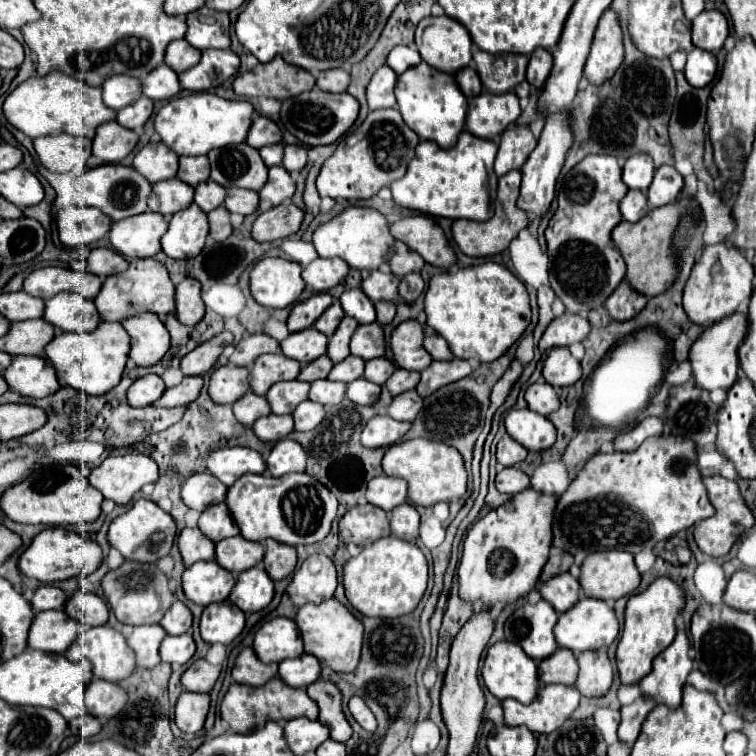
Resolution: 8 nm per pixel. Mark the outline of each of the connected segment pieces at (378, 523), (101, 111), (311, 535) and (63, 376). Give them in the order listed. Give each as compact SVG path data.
M357 505L339 521L339 539L359 547L391 535L387 513L375 505Z
M51 71L45 77L23 81L15 91L7 95L3 103L3 113L15 129L23 131L31 139L49 133L69 133L93 139L95 129L101 123L115 119L115 111L105 107L105 103L101 101L99 87L89 87L87 83L81 83L59 71Z
M245 473L229 487L225 503L245 539L265 541L271 537L293 547L311 545L325 539L337 515L335 495L307 473L289 473L279 479Z
M101 323L91 333L57 333L45 347L47 359L57 371L61 385L69 385L87 395L103 395L119 381L129 355L129 335L121 323Z

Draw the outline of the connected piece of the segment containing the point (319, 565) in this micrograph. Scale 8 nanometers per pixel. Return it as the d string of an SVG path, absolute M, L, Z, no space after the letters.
M315 553L303 561L303 565L295 571L287 593L291 601L301 607L305 603L321 603L333 597L337 587L337 571L333 561L323 555Z

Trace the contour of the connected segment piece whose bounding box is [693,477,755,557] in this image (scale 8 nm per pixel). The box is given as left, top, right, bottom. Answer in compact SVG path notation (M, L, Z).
M703 477L703 485L707 487L707 493L709 493L709 499L711 499L711 505L715 507L715 515L709 517L709 519L703 519L695 525L695 543L699 545L699 549L705 553L705 555L711 555L711 557L723 557L729 553L729 549L733 547L733 543L737 541L737 537L741 535L741 531L745 529L743 521L751 521L753 525L753 513L751 509L745 505L741 493L739 493L739 487L735 481L729 481L729 479L723 479L723 477Z

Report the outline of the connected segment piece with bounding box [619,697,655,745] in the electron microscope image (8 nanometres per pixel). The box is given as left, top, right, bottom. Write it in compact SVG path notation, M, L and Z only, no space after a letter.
M637 697L631 705L621 707L621 723L619 723L619 741L633 745L641 733L641 725L647 719L655 705L645 703L645 699Z

